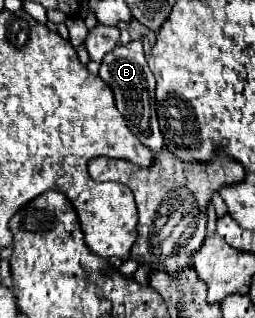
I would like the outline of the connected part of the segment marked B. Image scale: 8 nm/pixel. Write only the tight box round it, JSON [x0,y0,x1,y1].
[99,41,163,153]

